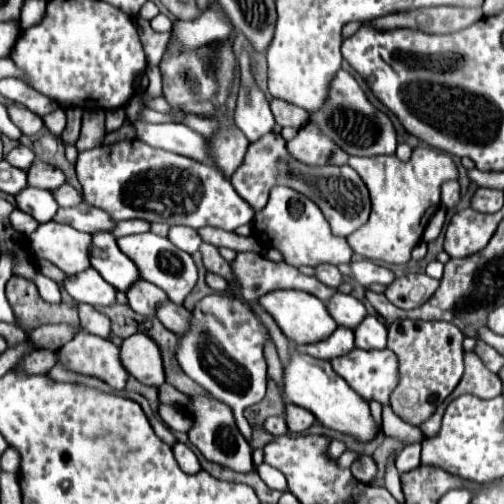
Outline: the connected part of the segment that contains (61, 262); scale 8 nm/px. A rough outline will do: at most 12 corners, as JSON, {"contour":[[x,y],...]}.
{"contour":[[55,221],[39,225],[33,255],[65,275],[89,267],[91,235]]}

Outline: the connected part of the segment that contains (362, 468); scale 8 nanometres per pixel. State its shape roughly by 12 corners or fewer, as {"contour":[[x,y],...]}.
{"contour":[[359,455],[349,469],[361,483],[377,473],[369,455]]}

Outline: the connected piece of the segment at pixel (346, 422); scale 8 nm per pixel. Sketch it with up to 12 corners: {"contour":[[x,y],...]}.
{"contour":[[291,347],[285,397],[329,429],[369,443],[369,403],[329,361]]}

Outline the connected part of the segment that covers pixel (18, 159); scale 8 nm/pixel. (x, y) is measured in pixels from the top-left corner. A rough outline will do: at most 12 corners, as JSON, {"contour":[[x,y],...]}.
{"contour":[[17,145],[5,155],[17,169],[29,169],[35,153],[29,147]]}

